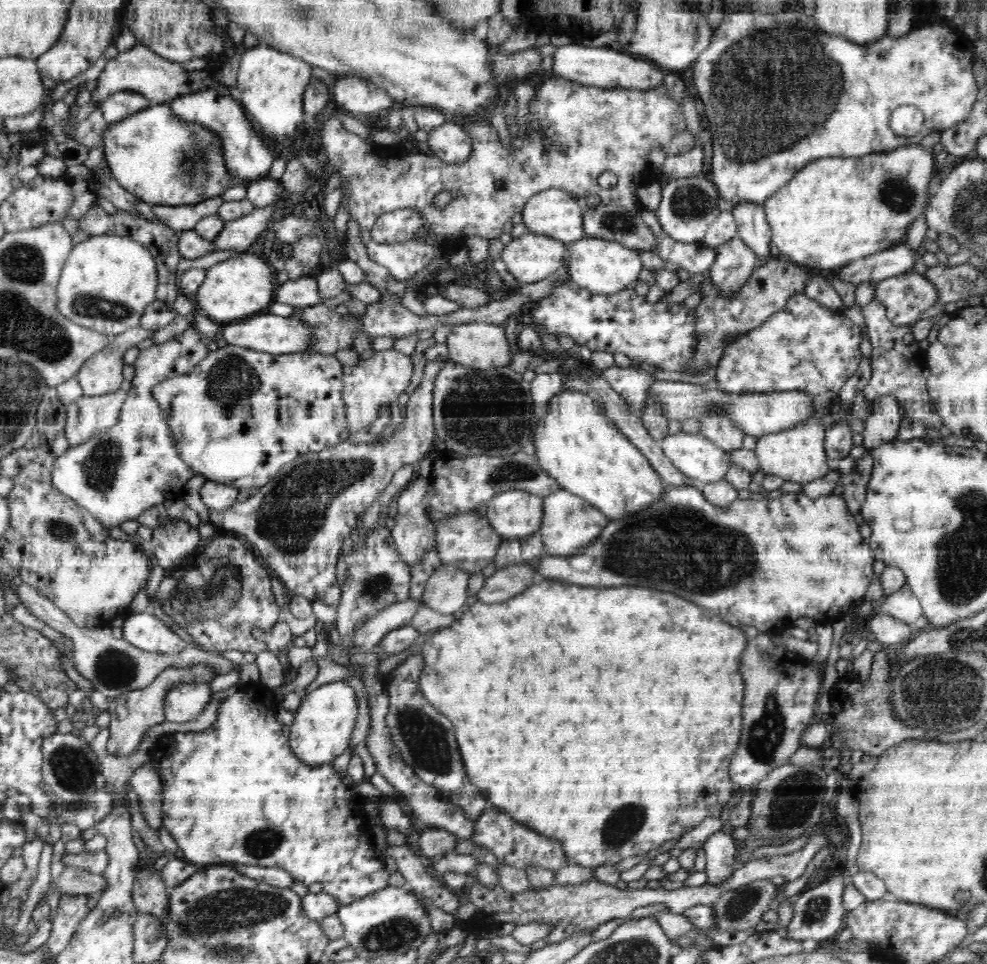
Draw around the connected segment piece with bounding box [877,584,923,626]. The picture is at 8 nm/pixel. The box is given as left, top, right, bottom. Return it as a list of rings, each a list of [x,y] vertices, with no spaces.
[[[907,584],[890,596],[884,597],[879,607],[878,614],[888,614],[911,626],[923,616],[921,602]]]

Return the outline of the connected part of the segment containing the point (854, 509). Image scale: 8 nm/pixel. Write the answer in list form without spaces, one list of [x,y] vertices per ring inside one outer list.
[[[868,452],[856,461],[857,467],[849,474],[842,474],[832,492],[846,499],[848,511],[852,513],[852,516],[859,512],[864,502],[868,480],[874,468],[872,455]]]

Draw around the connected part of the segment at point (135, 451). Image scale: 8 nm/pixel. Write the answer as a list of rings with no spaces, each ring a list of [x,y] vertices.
[[[190,327],[164,344],[153,344],[139,352],[140,356],[133,364],[134,378],[131,389],[127,392],[118,424],[111,426],[95,440],[88,439],[82,444],[68,447],[64,454],[56,458],[52,472],[53,486],[62,494],[73,498],[107,528],[119,526],[125,520],[135,519],[151,506],[168,501],[182,502],[182,496],[186,494],[186,484],[195,476],[194,471],[181,459],[178,449],[174,446],[175,440],[172,438],[170,427],[163,419],[160,405],[153,399],[152,388],[170,378],[191,372],[209,356],[210,350],[200,339],[199,333]]]

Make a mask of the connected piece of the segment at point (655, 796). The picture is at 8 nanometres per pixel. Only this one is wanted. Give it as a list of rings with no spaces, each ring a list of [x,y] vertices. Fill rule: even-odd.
[[[542,579],[540,582],[529,586],[522,592],[516,594],[506,602],[484,603],[476,601],[476,603],[466,607],[460,620],[453,621],[447,628],[440,628],[433,635],[428,636],[424,644],[420,647],[420,654],[424,657],[424,668],[419,678],[419,685],[425,699],[436,706],[444,716],[448,716],[454,724],[456,730],[456,738],[458,738],[458,746],[462,752],[462,760],[468,772],[468,778],[474,786],[480,788],[482,796],[486,796],[496,808],[509,818],[514,818],[515,822],[532,828],[542,836],[548,838],[556,838],[564,849],[565,857],[574,860],[574,863],[581,867],[597,868],[603,865],[614,865],[620,860],[632,858],[632,856],[640,856],[646,854],[650,850],[658,849],[665,842],[680,838],[684,833],[699,826],[706,818],[718,817],[722,812],[728,799],[732,795],[732,783],[730,776],[726,774],[726,766],[730,756],[736,752],[738,748],[738,734],[742,732],[742,700],[744,700],[744,679],[740,674],[740,658],[746,650],[748,638],[741,628],[732,626],[724,622],[718,614],[714,614],[712,610],[700,608],[692,602],[686,602],[674,594],[666,594],[660,590],[646,590],[646,588],[636,588],[636,586],[620,586],[620,588],[582,588],[582,586],[572,586],[572,584],[564,584],[564,582]],[[708,786],[710,790],[718,790],[716,798],[696,798],[700,794],[700,790]]]

